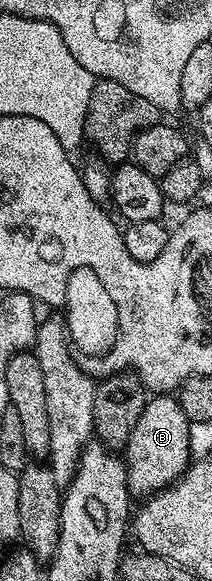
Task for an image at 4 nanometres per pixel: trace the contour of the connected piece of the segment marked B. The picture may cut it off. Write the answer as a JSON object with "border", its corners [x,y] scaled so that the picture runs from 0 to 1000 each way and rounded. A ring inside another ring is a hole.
{"border":[[[731,680],[708,685],[665,707],[665,721],[646,721],[646,735],[627,735],[627,749],[608,749],[608,762],[590,775],[590,799],[599,804],[599,835],[618,840],[618,854],[637,859],[689,859],[722,849],[811,835],[877,812],[910,792],[901,778],[901,726],[873,707],[854,707],[840,688],[807,680]]]}

